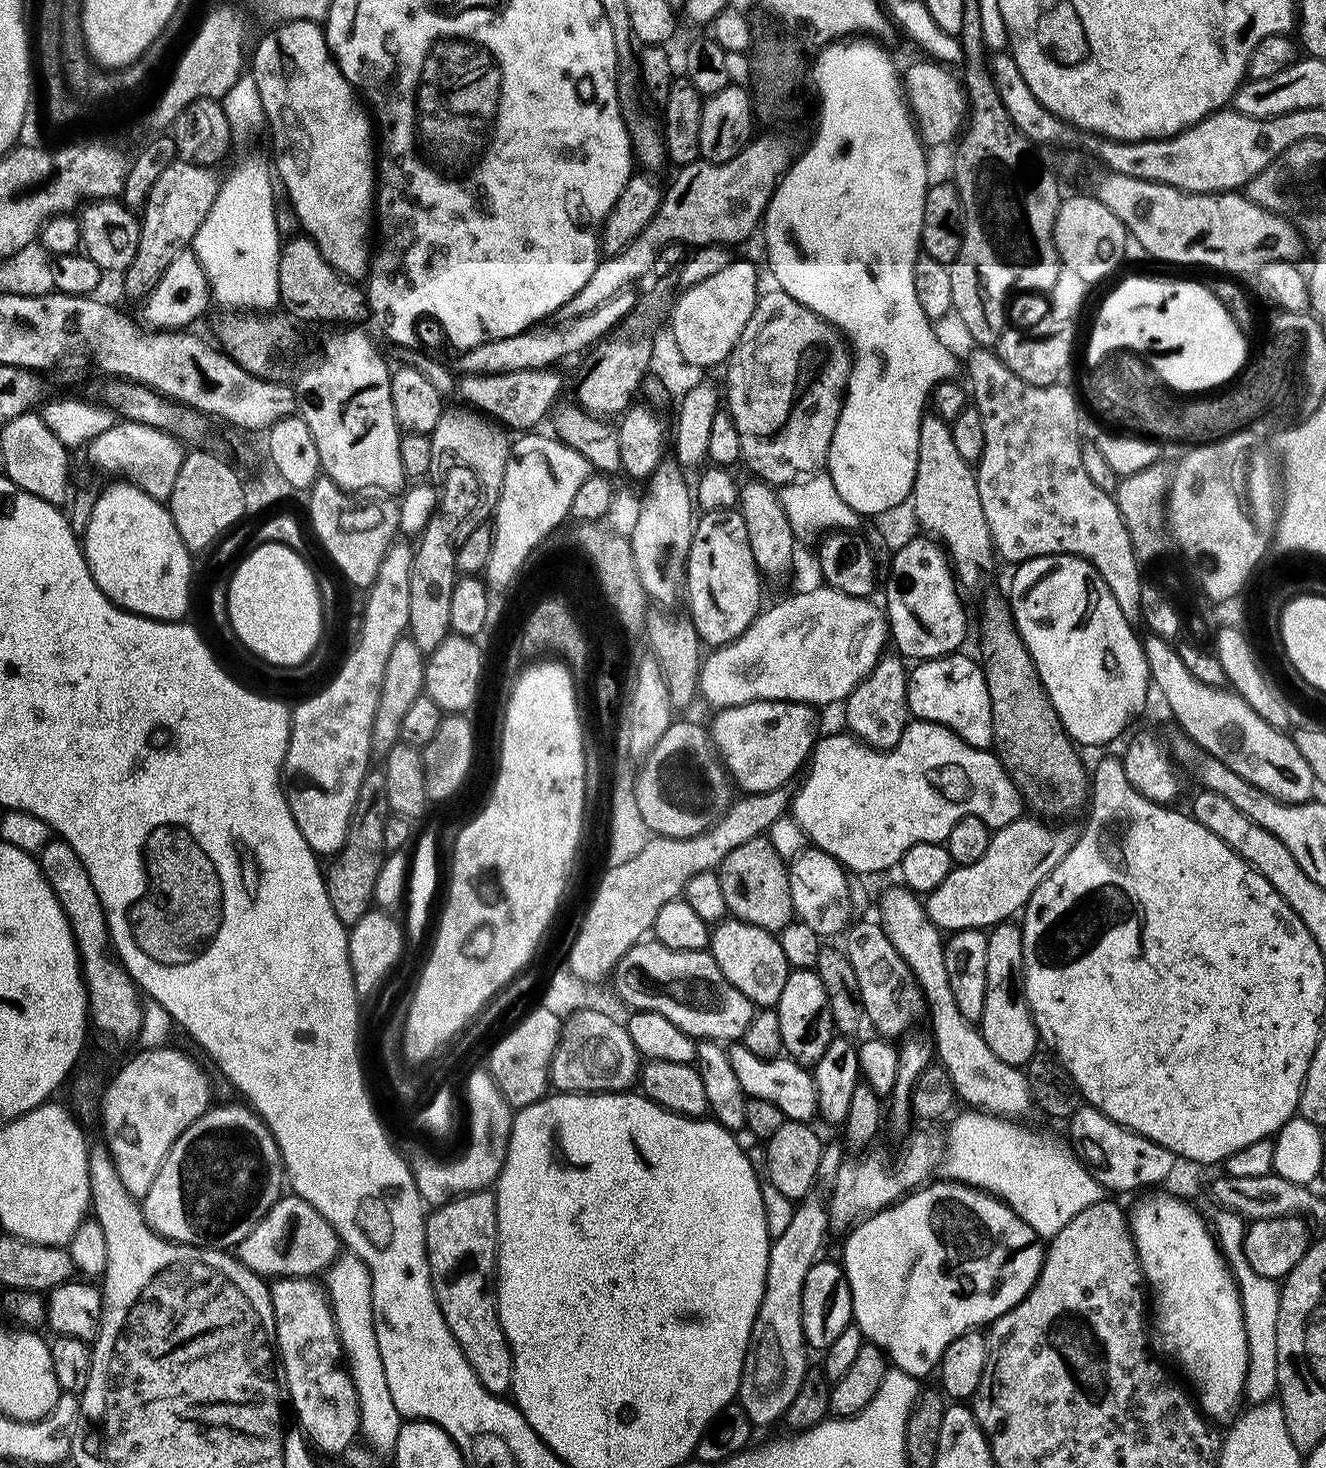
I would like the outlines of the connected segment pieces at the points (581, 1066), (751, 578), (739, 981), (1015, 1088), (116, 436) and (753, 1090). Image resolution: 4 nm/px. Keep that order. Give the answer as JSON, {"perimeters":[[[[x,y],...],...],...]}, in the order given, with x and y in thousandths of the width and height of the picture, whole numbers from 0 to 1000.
{"perimeters":[[[[441,685],[425,696],[413,735],[420,745],[473,744],[480,738],[483,726],[473,700],[463,693]]],[[[545,346],[544,349],[531,349],[522,360],[522,371],[517,385],[518,419],[529,437],[542,440],[555,436],[575,416],[573,395],[575,390],[569,383],[563,356],[557,348]]],[[[547,625],[536,633],[535,648],[541,655],[544,663],[548,663],[550,669],[557,672],[557,674],[560,674],[560,677],[563,677],[563,680],[566,680],[568,685],[582,687],[590,680],[590,672],[593,672],[596,660],[593,655],[593,650],[590,650],[588,641],[583,636],[575,634],[572,631],[566,631],[554,625]]],[[[684,604],[678,604],[670,605],[664,609],[662,629],[674,647],[677,647],[679,653],[685,656],[695,676],[696,683],[700,683],[700,689],[703,691],[701,706],[704,709],[704,717],[721,740],[722,747],[728,749],[731,755],[745,757],[747,760],[772,762],[780,755],[775,732],[767,725],[756,723],[756,721],[744,713],[738,700],[734,696],[725,693],[722,683],[719,683],[719,677],[716,674],[716,666],[713,663],[713,638],[710,633],[701,628],[695,611]]],[[[91,285],[85,287],[80,296],[74,296],[74,298],[67,301],[66,308],[67,315],[72,318],[71,319],[78,323],[82,322],[84,326],[95,326],[96,329],[103,330],[108,335],[113,337],[113,339],[124,342],[130,335],[131,326],[134,326],[140,305],[129,294]]],[[[560,710],[550,710],[548,715],[551,726],[554,726],[554,732],[557,734],[562,747],[578,748],[578,751],[584,751],[584,753],[587,753],[595,763],[609,764],[615,760],[615,740],[612,730],[607,725],[591,718],[576,722],[572,718],[566,718]]]]}

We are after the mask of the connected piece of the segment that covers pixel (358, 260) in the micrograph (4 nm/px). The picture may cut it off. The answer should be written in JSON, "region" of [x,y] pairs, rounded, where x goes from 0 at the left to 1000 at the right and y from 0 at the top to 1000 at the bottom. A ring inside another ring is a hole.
{"region":[[[219,14],[208,18],[211,19],[201,22],[193,36],[189,38],[189,51],[196,63],[199,78],[211,95],[211,107],[208,112],[207,109],[207,119],[210,125],[214,125],[213,133],[220,139],[225,155],[240,168],[243,176],[263,191],[274,191],[279,179],[278,160],[282,158],[285,122],[285,106],[281,104],[281,80],[272,63],[253,44],[251,33],[247,33],[247,27],[239,14]]]}

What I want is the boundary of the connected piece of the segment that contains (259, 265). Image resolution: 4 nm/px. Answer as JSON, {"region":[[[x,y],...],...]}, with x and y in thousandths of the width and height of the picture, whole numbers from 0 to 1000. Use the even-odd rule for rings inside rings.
{"region":[[[187,106],[181,109],[169,120],[161,142],[158,143],[152,155],[143,167],[148,177],[157,189],[158,202],[161,205],[170,207],[172,211],[205,211],[211,207],[211,196],[210,195],[210,178],[213,164],[207,154],[207,142],[210,134],[205,131],[207,117],[199,109]]]}

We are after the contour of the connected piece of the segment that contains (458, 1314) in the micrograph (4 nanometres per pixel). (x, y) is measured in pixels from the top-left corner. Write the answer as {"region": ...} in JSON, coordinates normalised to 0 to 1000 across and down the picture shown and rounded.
{"region":[[[370,811],[351,815],[327,822],[320,832],[320,845],[326,875],[333,898],[345,914],[351,928],[360,936],[363,944],[374,951],[386,947],[386,916],[374,894],[374,815]]]}

